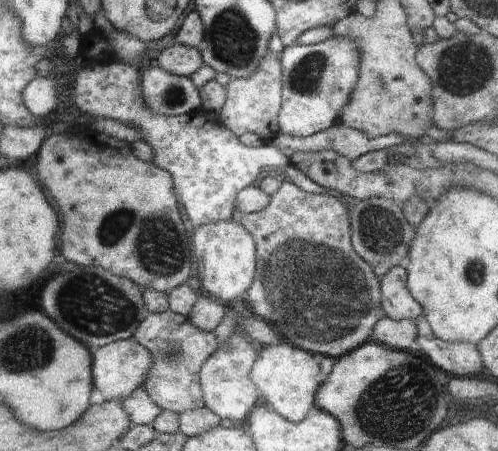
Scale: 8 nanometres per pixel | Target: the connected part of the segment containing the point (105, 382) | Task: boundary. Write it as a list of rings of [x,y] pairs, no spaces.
[[[133,339],[113,342],[94,350],[93,353],[95,388],[98,388],[108,401],[130,398],[134,392],[144,387],[150,372],[152,372],[152,366],[154,366],[154,358],[152,358],[150,349]]]

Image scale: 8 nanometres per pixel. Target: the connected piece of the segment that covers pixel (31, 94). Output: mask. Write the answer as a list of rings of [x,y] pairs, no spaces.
[[[38,77],[38,80],[34,80],[34,84],[30,84],[30,88],[26,88],[25,100],[26,106],[34,114],[38,117],[42,116],[46,121],[44,116],[58,108],[56,82],[52,78]]]

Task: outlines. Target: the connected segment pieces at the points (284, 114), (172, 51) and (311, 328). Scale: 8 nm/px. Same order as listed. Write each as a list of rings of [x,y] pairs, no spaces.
[[[333,36],[318,44],[294,43],[278,55],[281,64],[282,106],[279,129],[282,133],[306,138],[340,121],[340,110],[348,104],[358,82],[360,52],[354,40]]]
[[[178,42],[170,46],[170,48],[164,49],[158,60],[160,67],[183,77],[192,76],[200,68],[206,66],[203,48],[188,46]]]
[[[283,181],[282,186],[272,195],[270,204],[260,212],[253,212],[252,214],[244,214],[241,222],[246,226],[246,230],[250,236],[254,238],[256,246],[255,271],[253,284],[246,292],[243,300],[244,304],[251,307],[253,314],[269,323],[276,334],[282,338],[283,342],[290,343],[298,348],[308,350],[313,354],[322,356],[334,356],[339,359],[341,356],[348,354],[361,347],[362,344],[372,339],[373,329],[376,324],[385,317],[385,311],[381,307],[381,281],[373,268],[361,257],[354,252],[352,242],[350,242],[350,220],[348,220],[348,210],[346,206],[334,198],[332,195],[324,194],[310,194],[298,188],[293,182]]]

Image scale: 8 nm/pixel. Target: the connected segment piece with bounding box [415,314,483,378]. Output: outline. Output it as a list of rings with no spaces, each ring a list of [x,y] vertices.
[[[423,314],[416,321],[416,346],[428,360],[450,376],[466,377],[478,374],[482,368],[481,351],[470,342],[446,342],[434,336]]]

